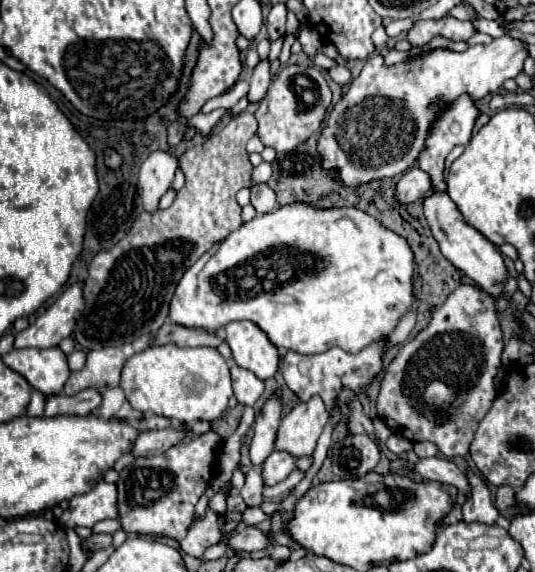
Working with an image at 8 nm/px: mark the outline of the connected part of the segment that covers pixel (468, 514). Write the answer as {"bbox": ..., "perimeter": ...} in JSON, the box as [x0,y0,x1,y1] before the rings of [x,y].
{"bbox":[461,467,499,525],"perimeter":[[[467,467],[465,473],[467,473],[467,479],[469,479],[471,491],[465,495],[465,499],[461,503],[463,521],[467,521],[467,523],[479,521],[479,523],[487,523],[487,525],[497,523],[499,511],[497,511],[497,507],[491,501],[489,485],[471,467]]]}

